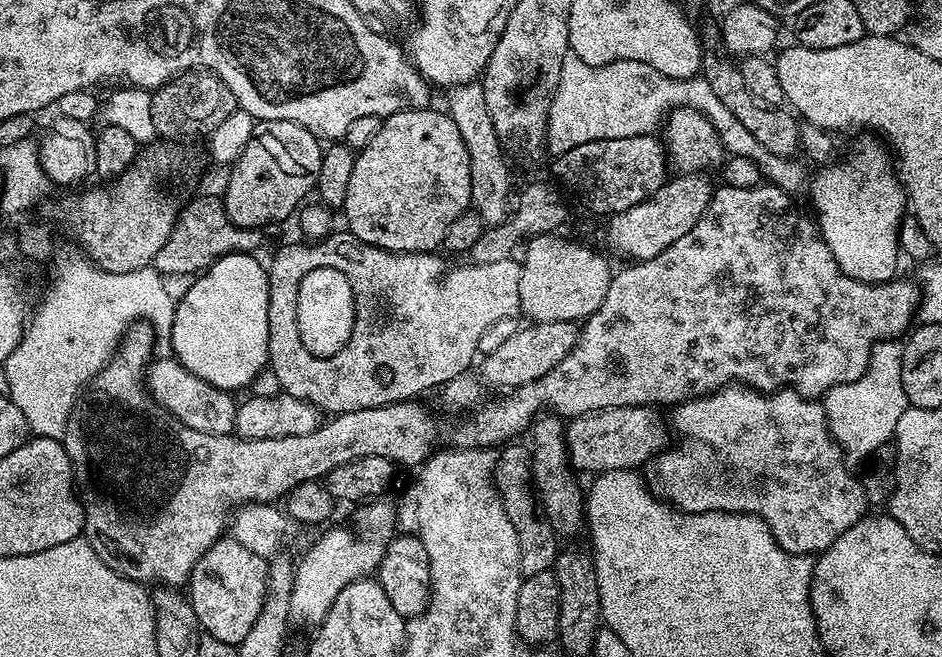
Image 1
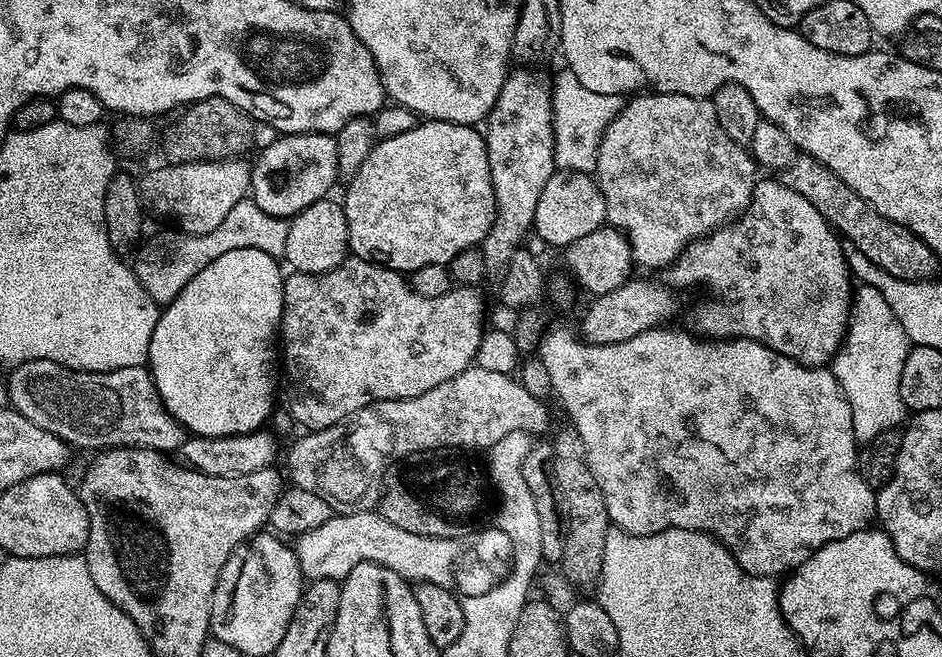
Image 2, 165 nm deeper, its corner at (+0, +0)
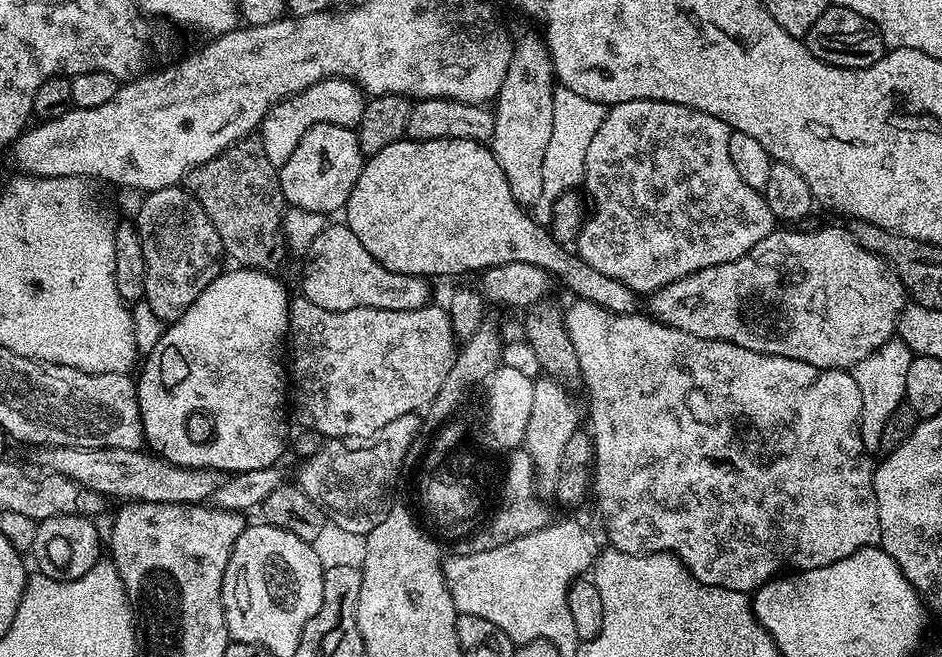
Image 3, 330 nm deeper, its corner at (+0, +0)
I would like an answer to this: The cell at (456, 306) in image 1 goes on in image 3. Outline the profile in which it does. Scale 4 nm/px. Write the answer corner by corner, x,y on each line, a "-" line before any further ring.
297,295
291,301
288,309
288,331
290,333
290,400
296,403
296,420
300,428
314,430
319,436
325,438
347,438
349,436
369,436
386,422
394,422
394,418
402,418
402,414
411,412
419,413
426,409
432,399
438,394
442,387
442,382
446,379
446,374
450,373
450,368
454,365
456,353
458,351
458,341
452,323
448,317
447,307
427,306
416,310
382,310
382,309
352,309
344,313
332,313
330,310
319,309
313,302
307,300
303,295

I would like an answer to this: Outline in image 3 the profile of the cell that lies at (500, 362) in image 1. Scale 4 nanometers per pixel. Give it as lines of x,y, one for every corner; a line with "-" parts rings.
816,228
813,232
792,232
796,230
774,230
762,242
758,242
742,258
734,262
726,262
718,266
710,266
682,278
678,282
670,282
651,293
646,300
646,308
652,319
659,324
670,326
674,330
682,330
686,334
694,334
694,338
706,338
707,340
721,340
722,342
734,342
734,346
746,346
746,350
758,350
758,354
770,354
782,358
794,358
806,362
810,366
819,368
843,368
851,370
856,367
862,358
869,356
874,350
878,350
890,339
897,335
900,316
906,307
906,293
904,284
900,281
900,275
893,270
892,265
878,254
870,254
852,237
851,231
844,228

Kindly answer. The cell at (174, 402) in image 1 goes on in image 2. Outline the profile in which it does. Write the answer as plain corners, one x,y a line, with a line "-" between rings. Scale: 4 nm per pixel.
27,360
26,363
19,365
13,372
16,373
12,376
11,407
15,409
15,411
21,412
26,418
30,418
30,422
34,422
38,426
42,426
46,430
53,432
58,439
63,440
65,444
71,446
73,449
96,448
95,450
103,450
105,448
139,446
142,448
155,448
158,452
168,454
171,453
171,448
172,451
178,450
184,445
186,429
165,410
164,404
160,400
160,395
156,389
156,383
152,381
152,373
147,367
123,368
122,370
114,370
113,372
74,372
61,365
55,364
52,360

